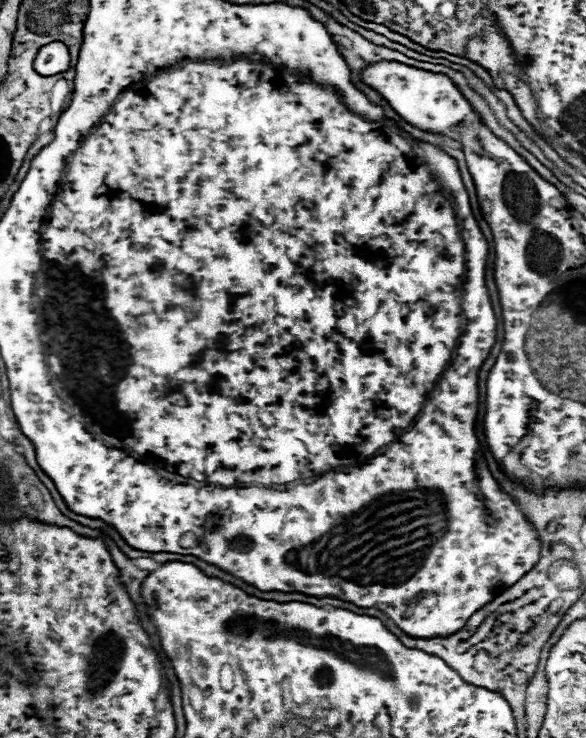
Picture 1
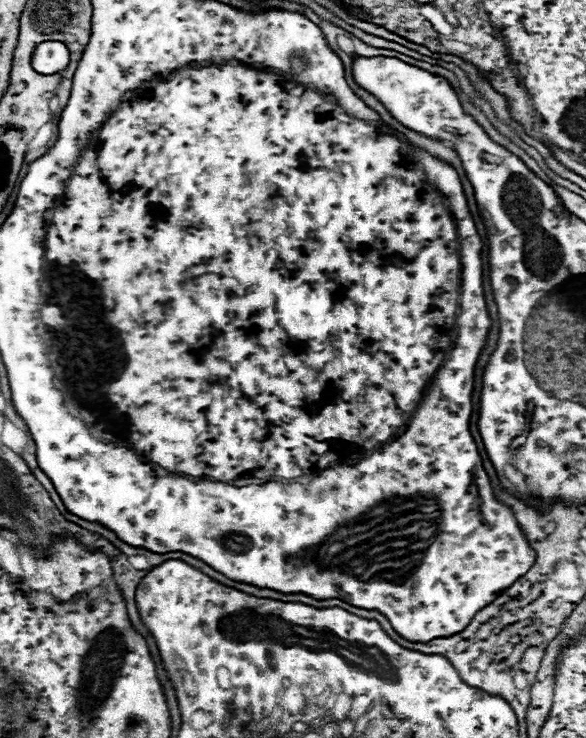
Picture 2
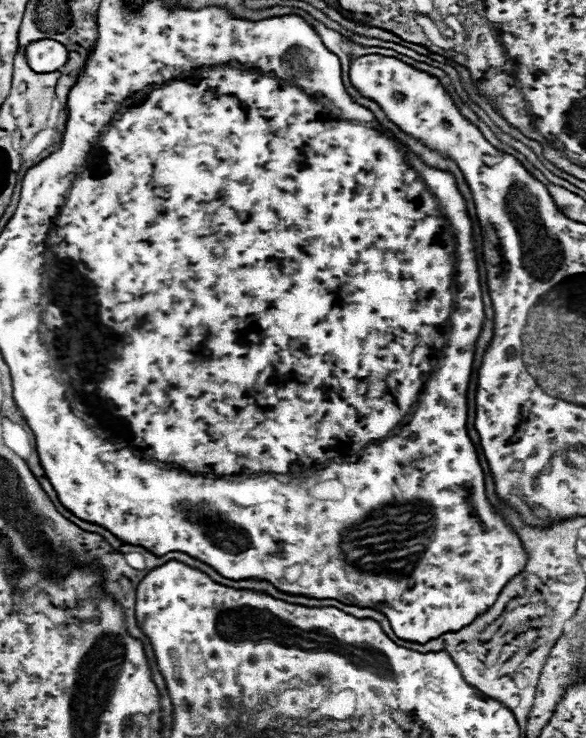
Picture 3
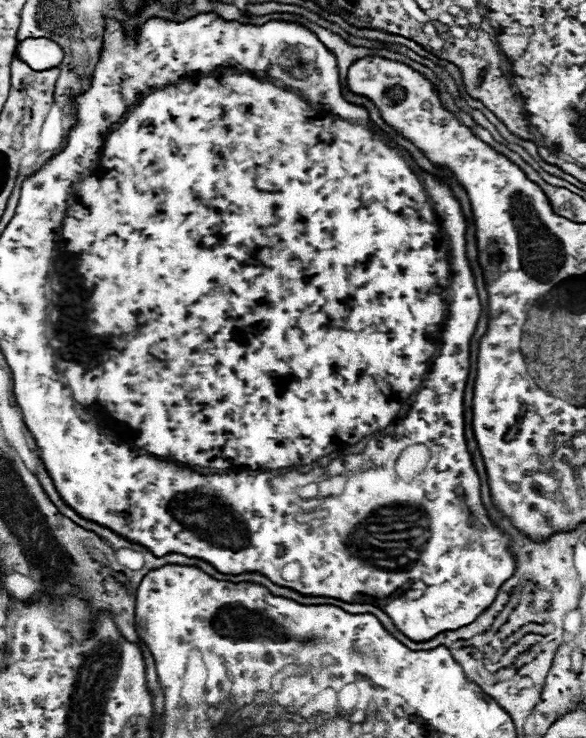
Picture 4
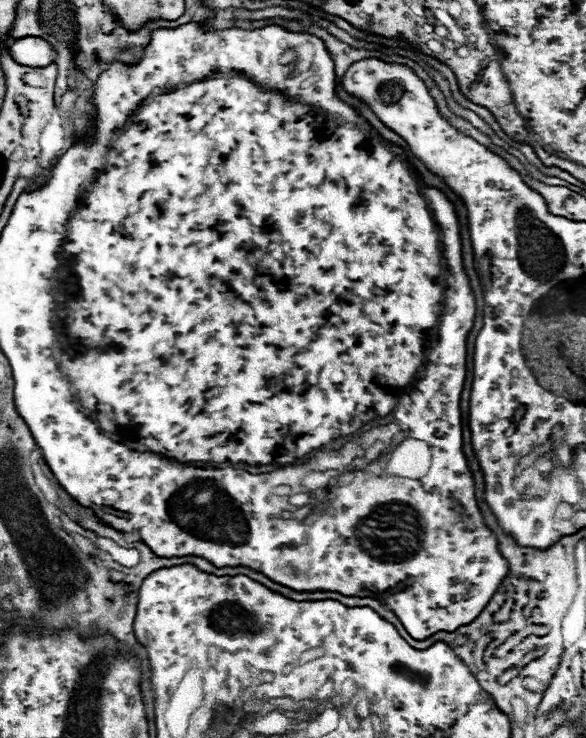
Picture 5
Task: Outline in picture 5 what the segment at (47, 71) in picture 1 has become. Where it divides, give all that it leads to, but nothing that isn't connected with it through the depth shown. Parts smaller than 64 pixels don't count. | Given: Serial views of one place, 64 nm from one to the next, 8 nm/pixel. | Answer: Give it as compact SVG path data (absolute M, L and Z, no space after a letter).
M34 36L16 38L8 46L8 54L18 64L32 66L32 68L42 68L42 66L48 66L50 62L54 62L54 50L52 50L52 46L46 40L34 38Z

